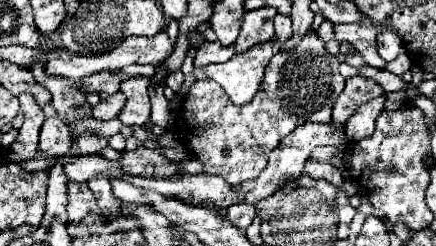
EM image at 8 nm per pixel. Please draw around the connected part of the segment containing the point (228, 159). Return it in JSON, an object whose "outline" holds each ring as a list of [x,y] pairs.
{"outline":[[[309,31],[295,49],[277,53],[269,61],[269,65],[265,69],[265,77],[263,77],[261,89],[257,91],[253,101],[243,105],[243,107],[233,105],[225,91],[215,81],[205,79],[195,82],[182,101],[181,111],[178,113],[179,117],[175,121],[175,133],[177,133],[179,141],[183,143],[183,147],[187,149],[187,153],[195,155],[205,165],[205,173],[217,175],[217,177],[225,179],[231,187],[237,187],[243,181],[259,177],[259,173],[267,165],[269,153],[297,125],[301,125],[305,121],[327,123],[329,117],[331,117],[333,103],[339,97],[339,93],[343,91],[343,87],[345,87],[345,79],[339,73],[339,59],[325,51],[325,45],[317,37],[315,31]]]}

